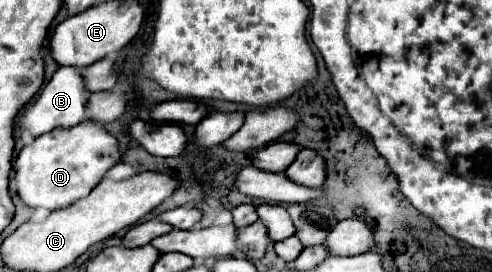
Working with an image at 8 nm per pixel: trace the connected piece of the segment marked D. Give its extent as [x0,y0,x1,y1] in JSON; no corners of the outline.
[16,121,120,211]

